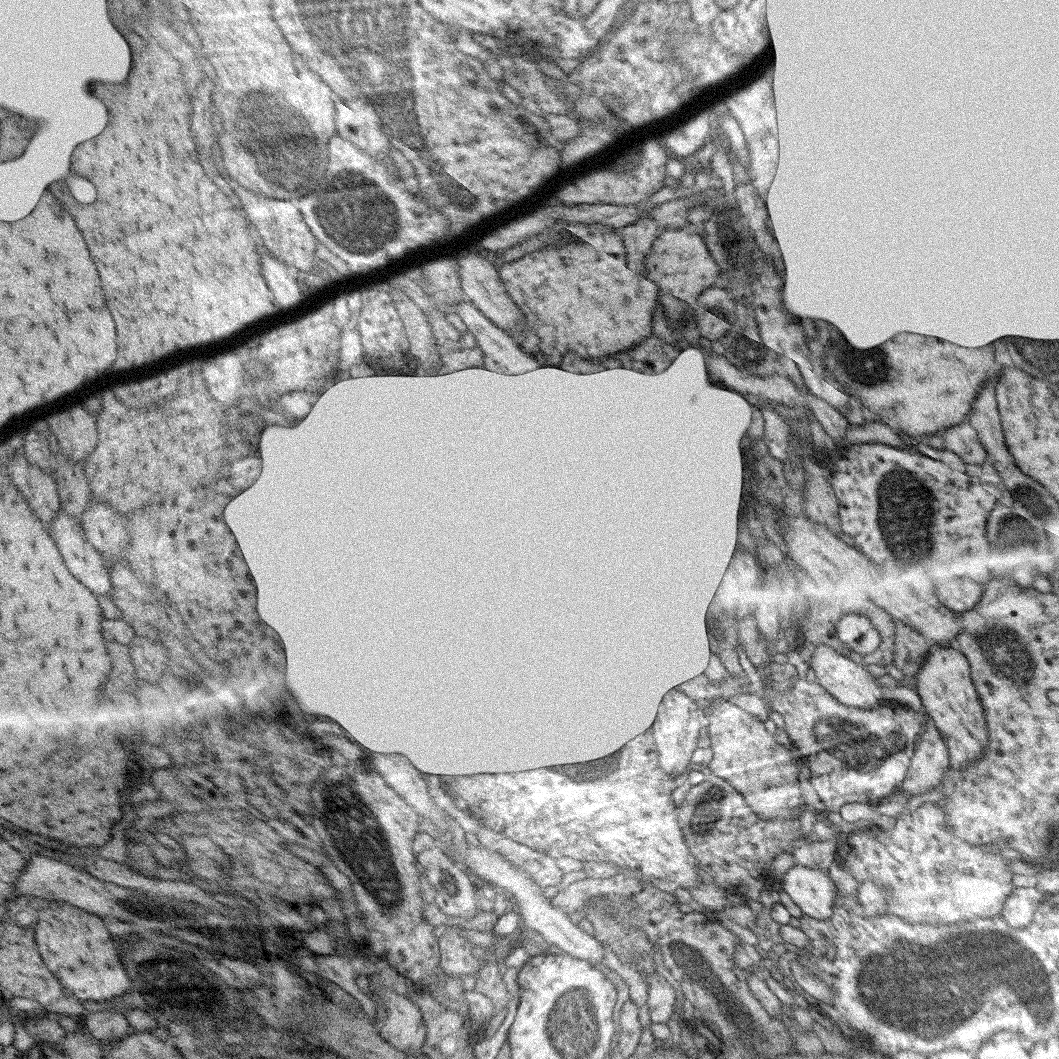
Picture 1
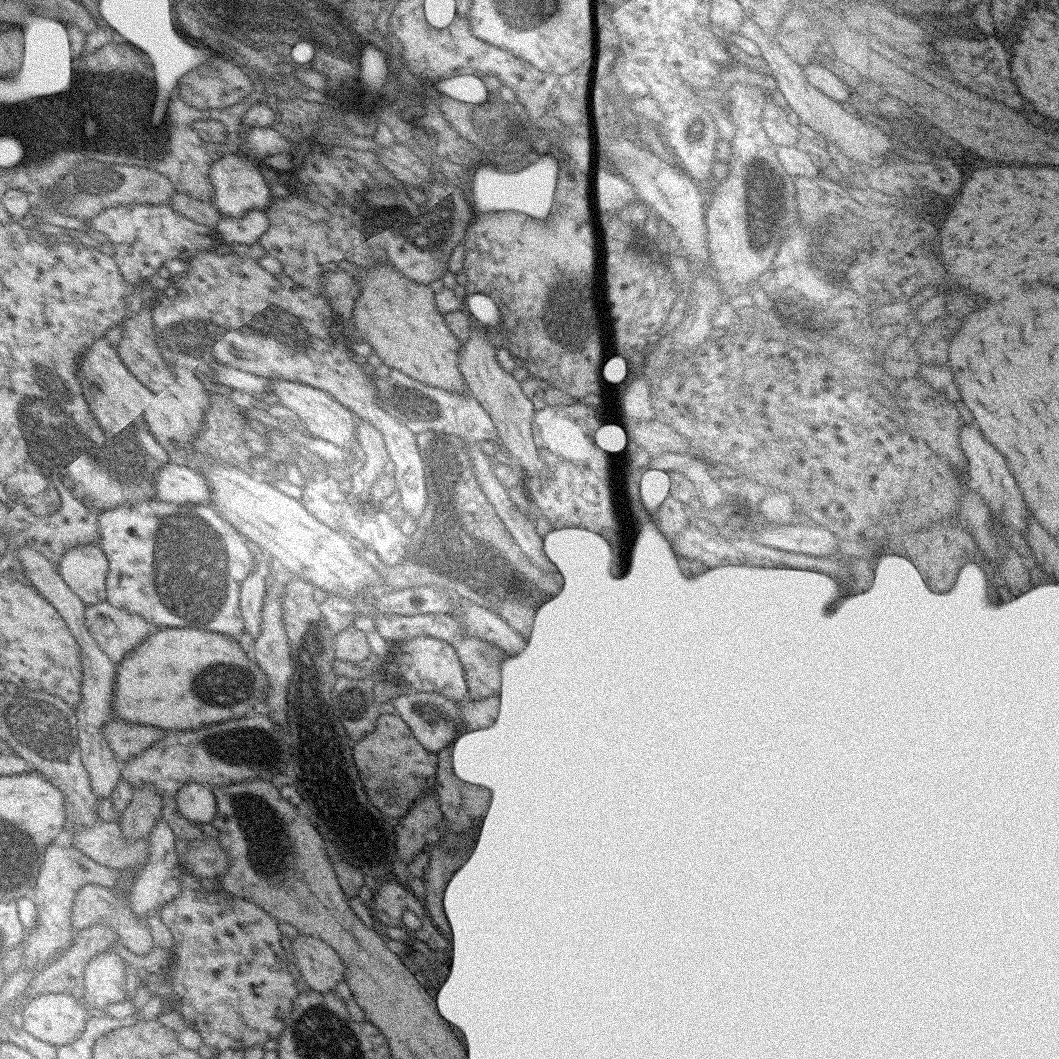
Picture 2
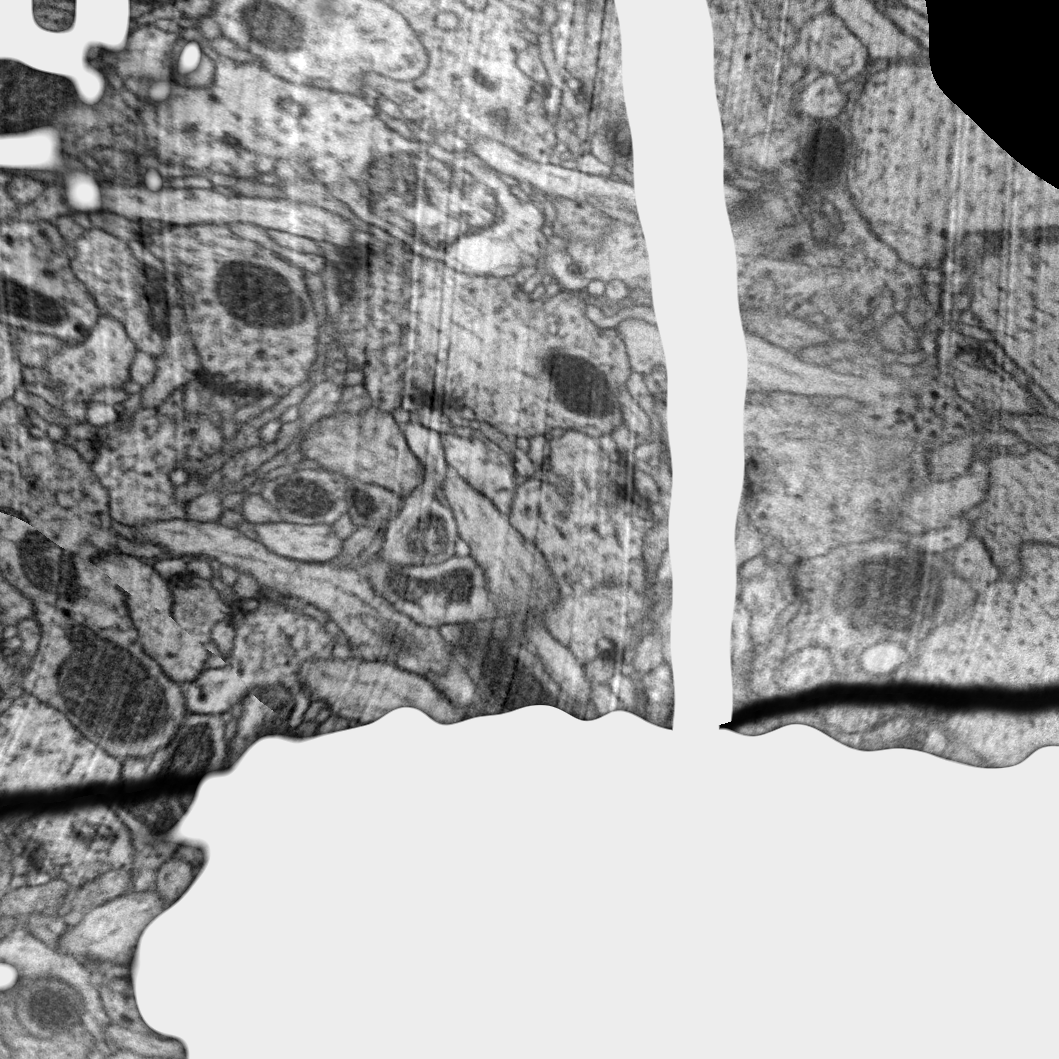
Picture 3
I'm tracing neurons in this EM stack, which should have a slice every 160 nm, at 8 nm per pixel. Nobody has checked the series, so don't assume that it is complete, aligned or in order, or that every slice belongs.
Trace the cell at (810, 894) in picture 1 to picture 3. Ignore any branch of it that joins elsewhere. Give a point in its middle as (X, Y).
(74, 371)

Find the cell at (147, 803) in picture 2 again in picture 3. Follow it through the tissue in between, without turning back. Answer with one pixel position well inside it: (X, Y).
(174, 879)

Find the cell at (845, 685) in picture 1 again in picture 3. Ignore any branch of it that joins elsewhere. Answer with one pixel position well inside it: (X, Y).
(305, 544)

